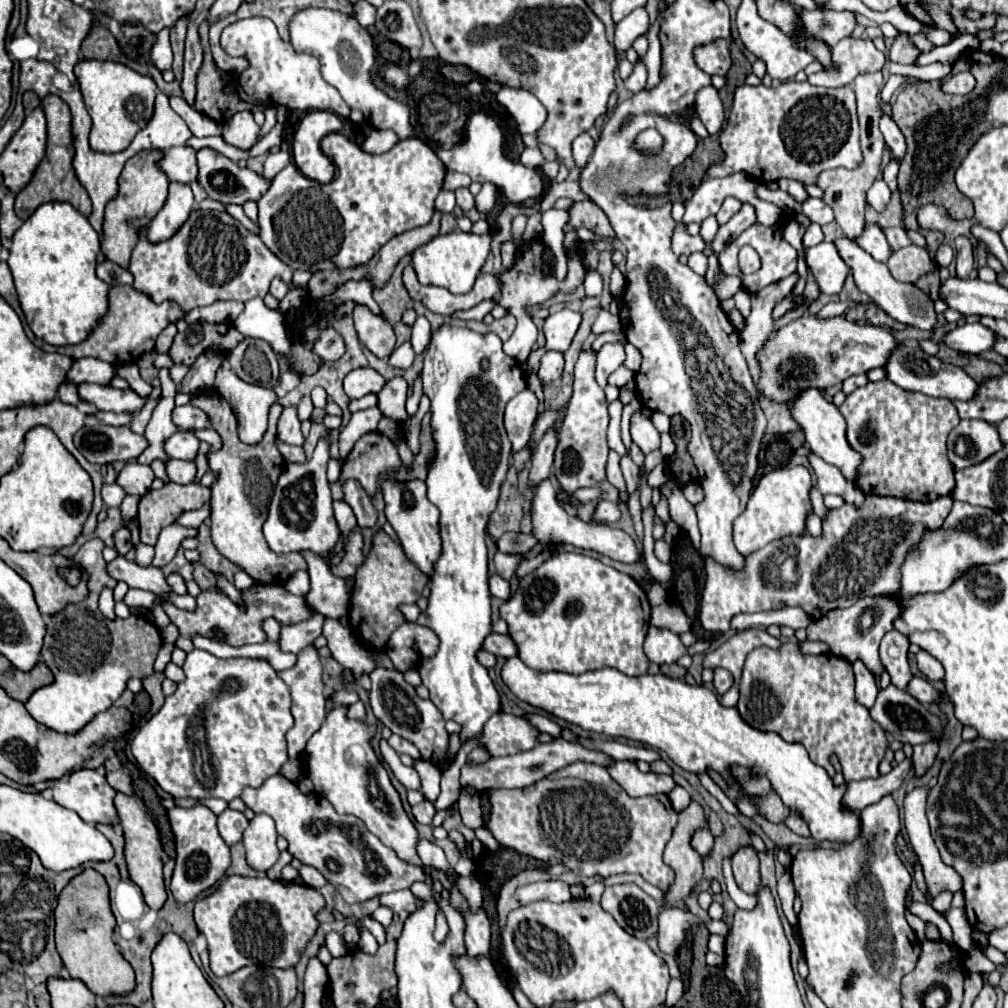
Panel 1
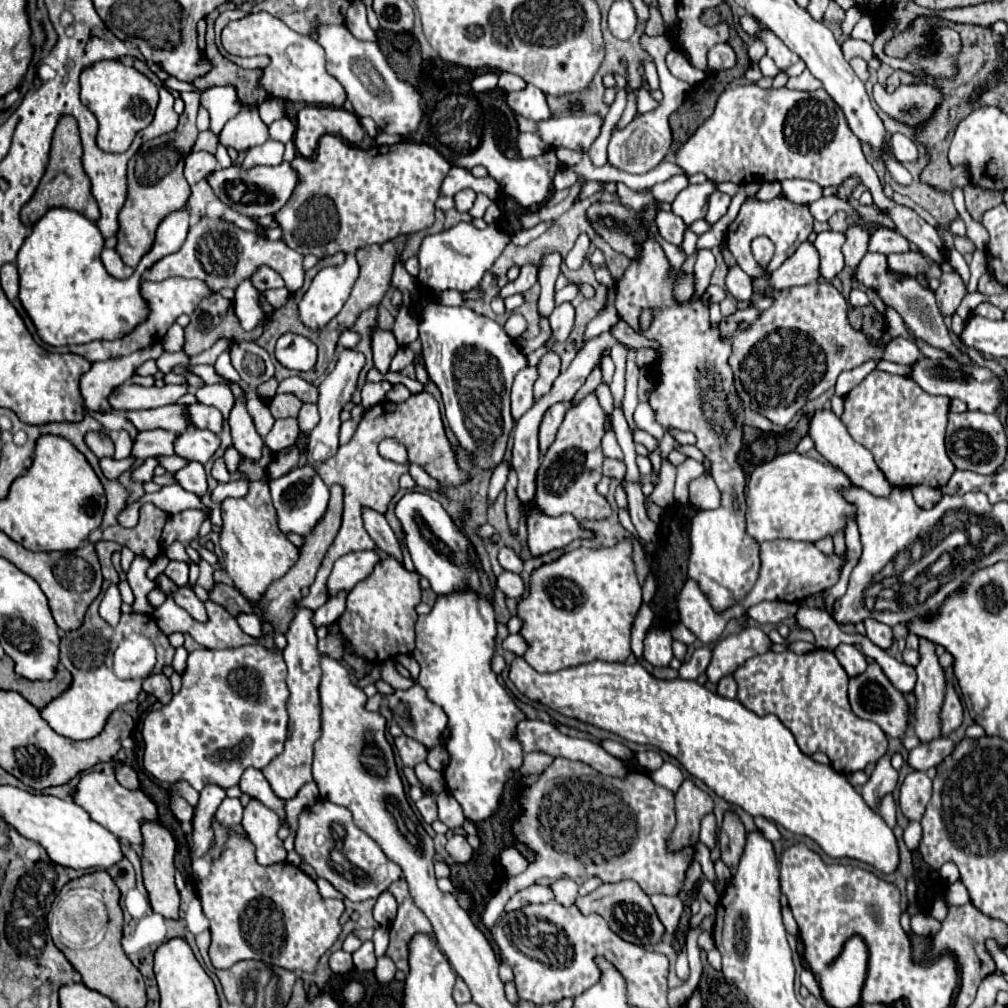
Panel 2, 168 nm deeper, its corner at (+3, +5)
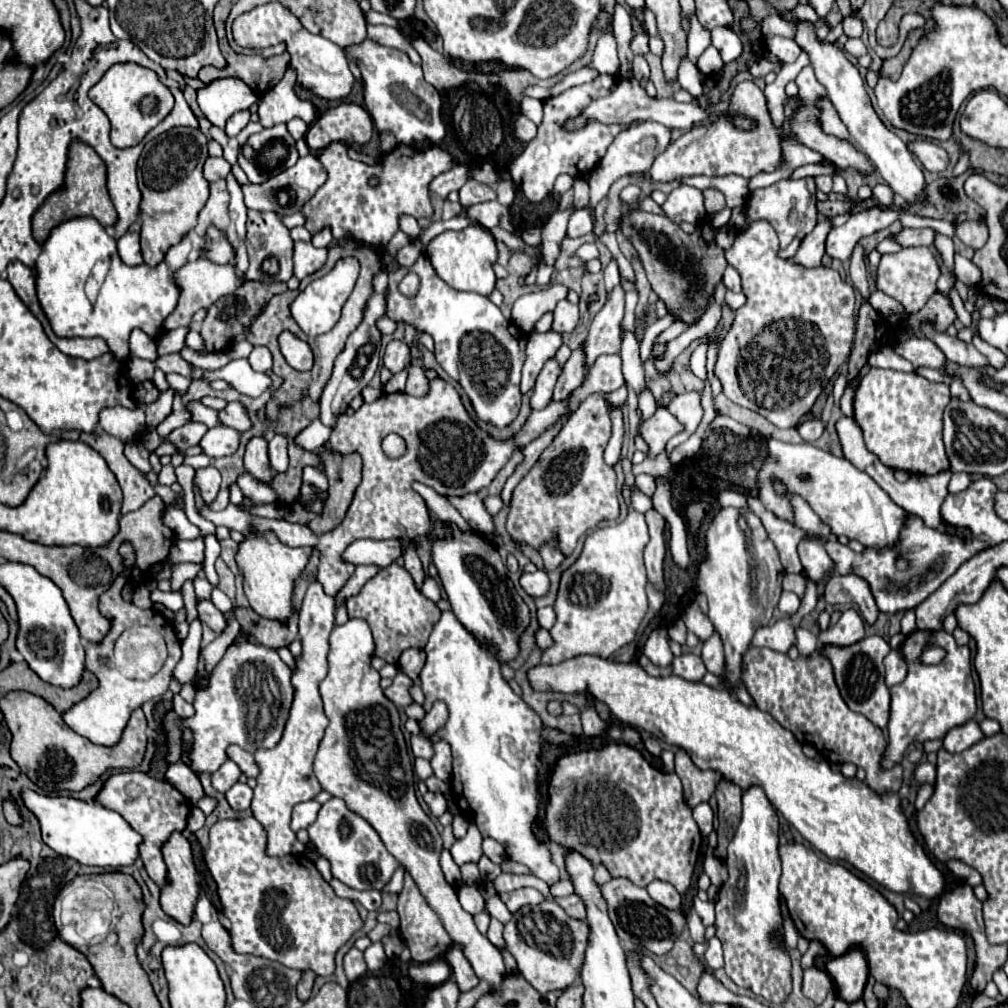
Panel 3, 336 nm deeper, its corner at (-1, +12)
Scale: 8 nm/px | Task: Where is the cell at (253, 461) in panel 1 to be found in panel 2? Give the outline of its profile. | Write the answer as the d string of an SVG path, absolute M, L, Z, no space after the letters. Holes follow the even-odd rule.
M265 447L259 461L241 461L241 471L251 479L251 489L247 497L225 499L221 505L223 511L223 531L221 531L221 549L225 555L225 571L233 579L241 595L259 605L267 587L281 579L299 559L299 549L287 539L281 529L277 529L277 511L273 509L269 497L269 485L265 481L265 467L271 463L273 453Z

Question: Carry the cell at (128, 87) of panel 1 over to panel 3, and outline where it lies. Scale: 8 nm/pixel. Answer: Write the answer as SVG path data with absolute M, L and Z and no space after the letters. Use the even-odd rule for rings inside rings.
M135 62L113 64L103 78L89 90L89 98L111 120L111 144L117 148L129 148L143 140L143 136L155 128L173 108L173 94L159 82L157 74Z

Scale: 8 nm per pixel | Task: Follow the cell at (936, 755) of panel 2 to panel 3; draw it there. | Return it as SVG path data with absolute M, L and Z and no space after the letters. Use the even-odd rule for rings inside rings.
M969 720L953 730L949 730L943 738L943 750L955 754L961 750L967 750L969 746L973 746L973 742L979 742L983 738L979 724L975 720Z

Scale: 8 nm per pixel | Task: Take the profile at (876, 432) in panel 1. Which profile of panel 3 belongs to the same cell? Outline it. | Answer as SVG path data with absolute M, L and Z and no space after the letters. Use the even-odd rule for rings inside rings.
M871 368L857 392L855 392L855 422L859 424L867 448L879 456L879 460L893 468L893 470L905 470L909 474L939 474L943 470L949 470L949 458L945 454L943 446L943 412L951 400L949 384L945 382L931 382L915 372L897 372L897 370L883 370L883 368Z

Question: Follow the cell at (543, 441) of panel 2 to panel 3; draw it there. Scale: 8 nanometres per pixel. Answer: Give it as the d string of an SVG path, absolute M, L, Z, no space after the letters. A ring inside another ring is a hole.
M581 346L577 350L573 350L571 358L567 360L567 364L563 366L563 374L555 386L553 392L553 400L555 402L563 402L569 398L569 394L581 386L583 382L583 362L581 362Z

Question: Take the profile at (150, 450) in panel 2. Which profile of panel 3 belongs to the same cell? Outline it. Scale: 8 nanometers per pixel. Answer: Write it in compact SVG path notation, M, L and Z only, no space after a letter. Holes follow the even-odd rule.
M189 422L189 424L185 424L185 426L181 426L181 428L175 428L173 432L169 432L169 434L163 438L163 442L171 442L171 444L175 444L179 450L185 450L185 448L189 448L189 446L195 446L195 444L203 438L205 430L207 430L205 424Z

